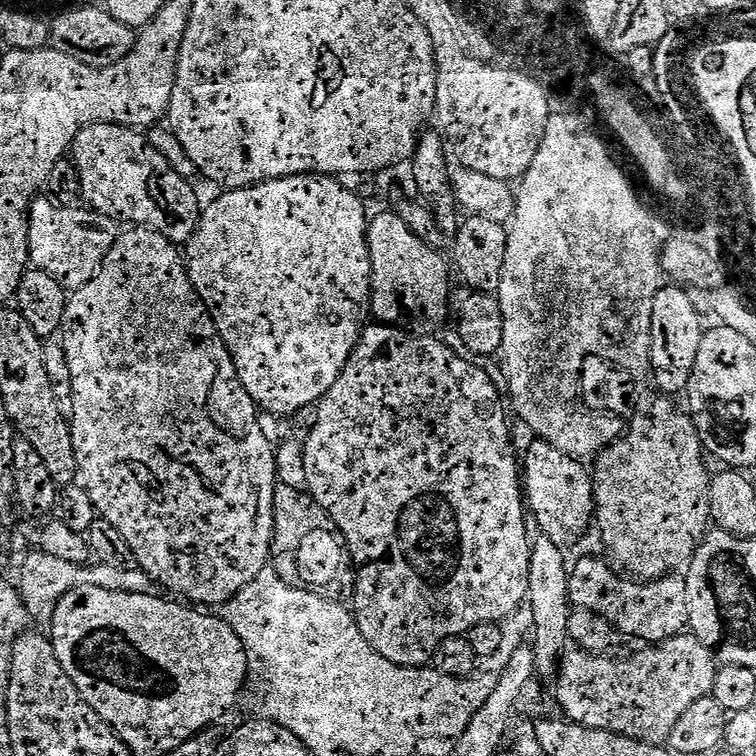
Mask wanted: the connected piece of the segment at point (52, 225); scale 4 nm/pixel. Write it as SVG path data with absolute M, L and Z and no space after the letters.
M44 199L33 200L28 211L29 261L37 271L50 274L65 291L77 292L100 273L119 236L119 223L87 206L65 206L55 199Z

